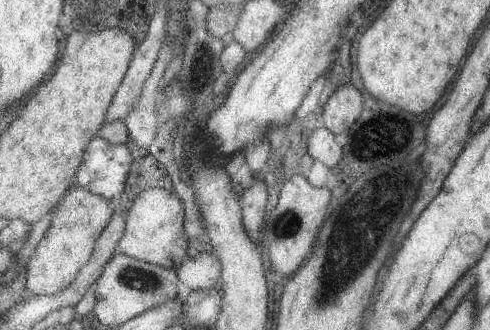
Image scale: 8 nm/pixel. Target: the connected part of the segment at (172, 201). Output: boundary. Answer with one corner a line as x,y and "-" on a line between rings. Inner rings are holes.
146,188
134,198
134,204
124,212
126,224
124,234
116,242
114,256
130,256
136,260
144,260
154,266
162,266
168,270
178,270
178,266
184,262
184,258
190,256
192,242
186,238
182,224
184,224
184,206
180,204
178,196
174,192
168,192
164,188

